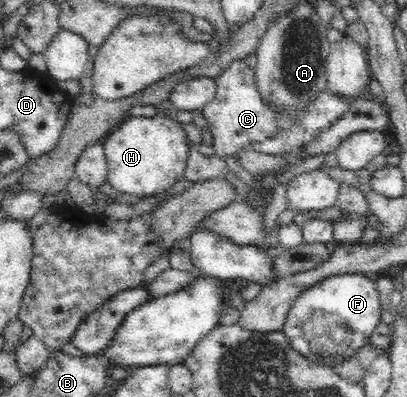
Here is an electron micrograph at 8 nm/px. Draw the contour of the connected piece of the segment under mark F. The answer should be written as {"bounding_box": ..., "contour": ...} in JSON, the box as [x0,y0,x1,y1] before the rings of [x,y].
{"bounding_box":[282,274,381,367],"contour":[[[336,274],[326,276],[312,284],[310,288],[302,290],[298,298],[294,300],[292,309],[289,310],[284,327],[282,328],[292,348],[300,352],[310,363],[318,363],[324,366],[334,367],[344,360],[350,359],[366,344],[370,344],[370,338],[377,334],[377,326],[381,322],[380,295],[376,290],[376,282],[358,274]]]}

